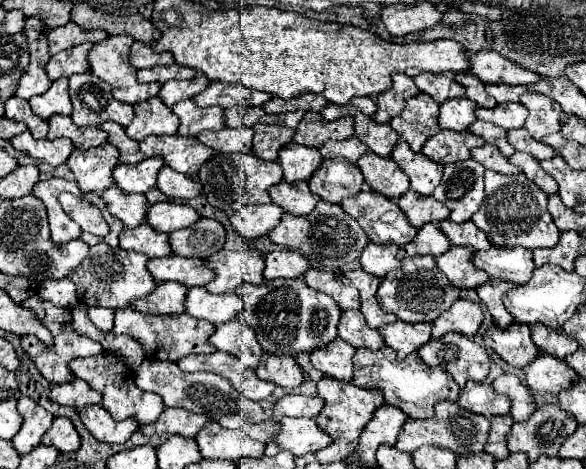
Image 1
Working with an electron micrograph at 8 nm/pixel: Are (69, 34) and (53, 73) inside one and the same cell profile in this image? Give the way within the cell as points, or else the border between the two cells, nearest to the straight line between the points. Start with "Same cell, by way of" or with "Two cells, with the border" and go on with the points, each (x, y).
Two cells, with the border (51, 56), (56, 55), (56, 53), (60, 53), (60, 51), (65, 51), (68, 49), (72, 49), (72, 47), (83, 45), (84, 43), (93, 44)

